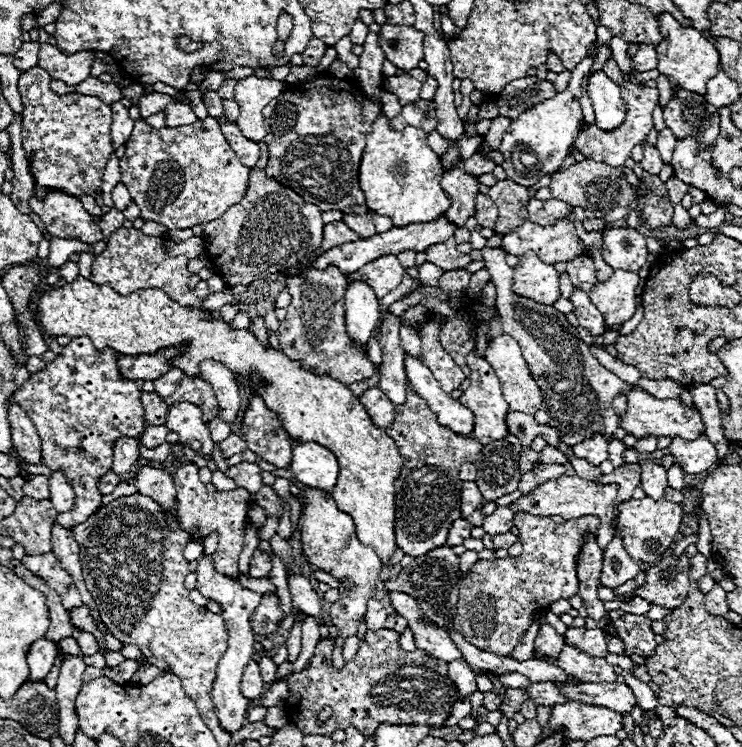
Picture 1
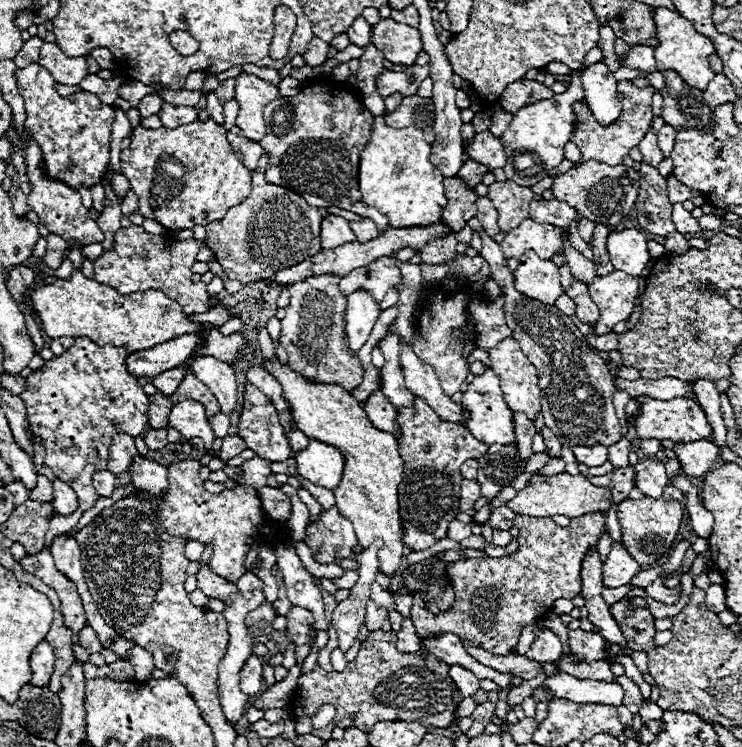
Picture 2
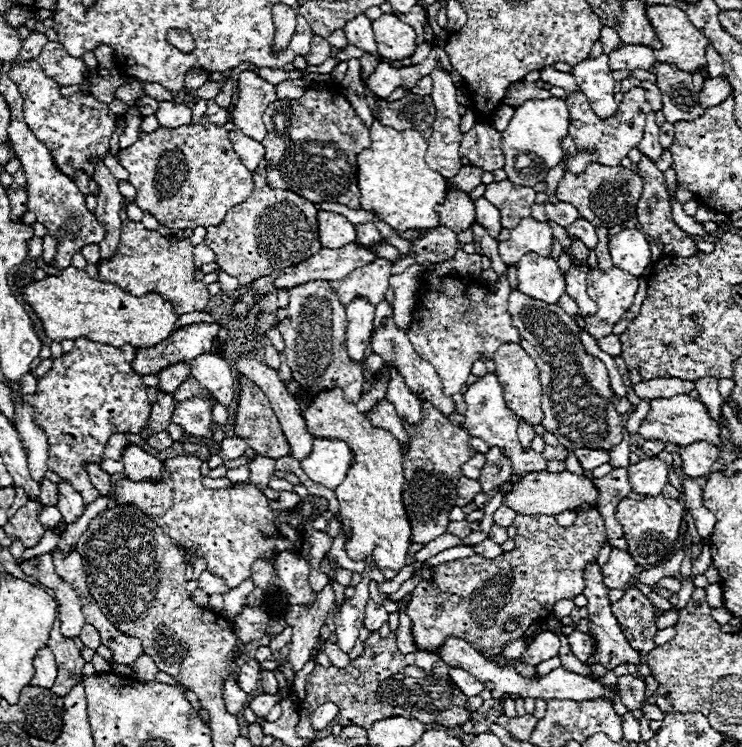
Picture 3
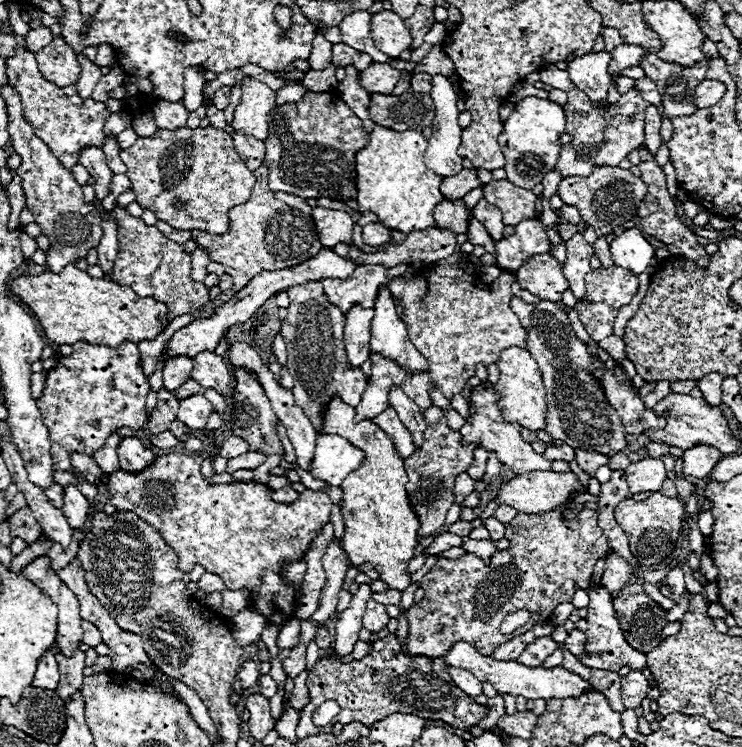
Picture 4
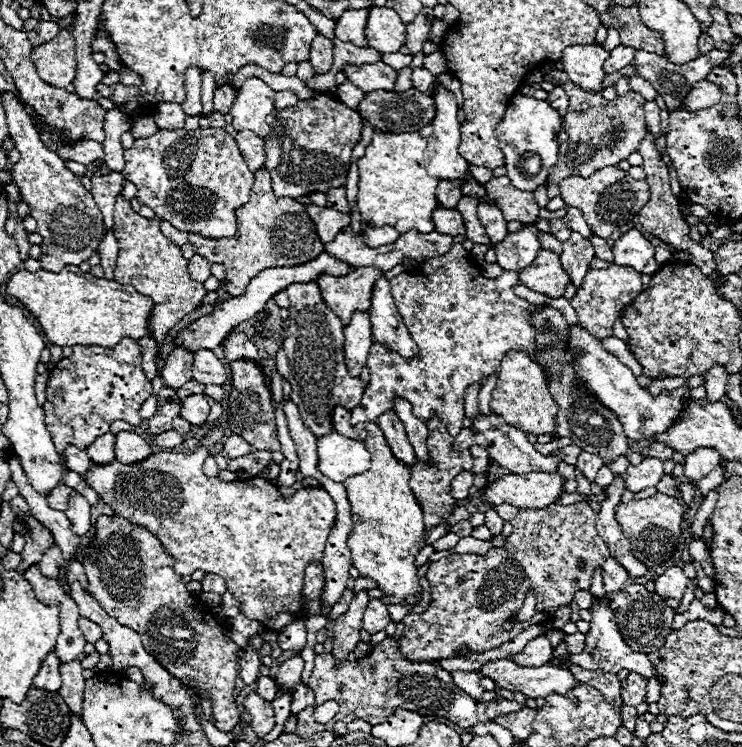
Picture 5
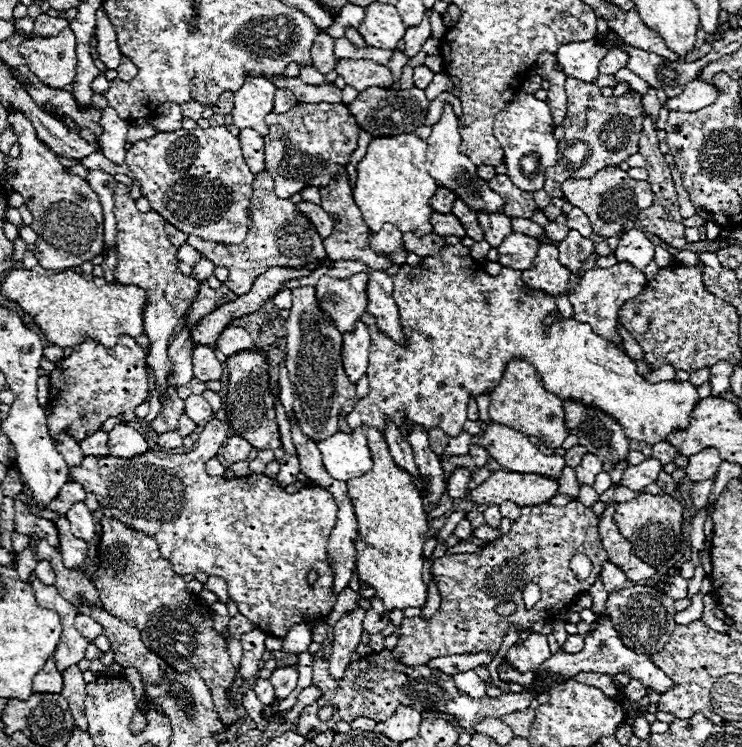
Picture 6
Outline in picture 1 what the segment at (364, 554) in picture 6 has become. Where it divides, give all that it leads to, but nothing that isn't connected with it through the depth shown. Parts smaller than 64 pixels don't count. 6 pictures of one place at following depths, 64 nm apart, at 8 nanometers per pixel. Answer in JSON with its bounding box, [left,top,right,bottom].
[38,276,402,566]

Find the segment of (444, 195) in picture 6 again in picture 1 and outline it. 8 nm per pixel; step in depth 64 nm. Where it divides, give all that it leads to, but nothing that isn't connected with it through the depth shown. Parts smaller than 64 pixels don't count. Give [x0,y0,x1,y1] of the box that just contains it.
[464,154,494,178]

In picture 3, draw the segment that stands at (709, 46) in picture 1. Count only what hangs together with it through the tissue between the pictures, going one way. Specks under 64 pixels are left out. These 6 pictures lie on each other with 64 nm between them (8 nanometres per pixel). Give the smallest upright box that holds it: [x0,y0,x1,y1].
[646,4,710,72]

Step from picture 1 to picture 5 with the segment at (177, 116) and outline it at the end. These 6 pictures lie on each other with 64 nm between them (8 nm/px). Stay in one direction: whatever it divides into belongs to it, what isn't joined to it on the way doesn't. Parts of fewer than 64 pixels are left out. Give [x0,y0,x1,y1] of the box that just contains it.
[154,102,186,130]

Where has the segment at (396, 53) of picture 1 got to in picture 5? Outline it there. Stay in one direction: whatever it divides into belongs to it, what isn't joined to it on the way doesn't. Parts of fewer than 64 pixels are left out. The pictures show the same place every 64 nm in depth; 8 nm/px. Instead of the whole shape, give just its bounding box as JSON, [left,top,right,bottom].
[364,6,406,54]

